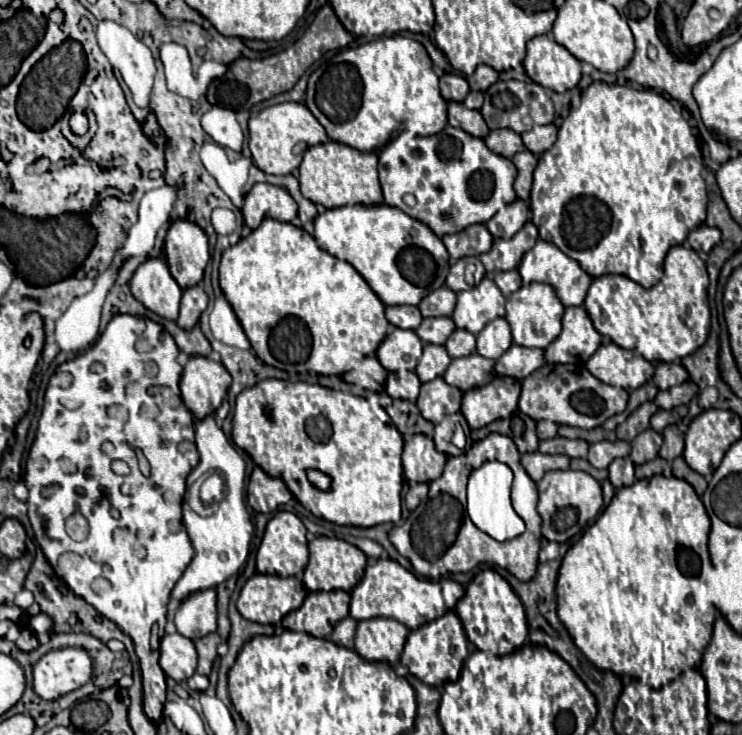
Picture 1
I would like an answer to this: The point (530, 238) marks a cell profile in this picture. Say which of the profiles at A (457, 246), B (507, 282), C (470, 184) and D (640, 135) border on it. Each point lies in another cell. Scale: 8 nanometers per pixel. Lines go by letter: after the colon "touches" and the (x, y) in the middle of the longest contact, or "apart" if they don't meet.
A: touches (488, 250)
B: touches (504, 270)
C: apart
D: touches (535, 226)

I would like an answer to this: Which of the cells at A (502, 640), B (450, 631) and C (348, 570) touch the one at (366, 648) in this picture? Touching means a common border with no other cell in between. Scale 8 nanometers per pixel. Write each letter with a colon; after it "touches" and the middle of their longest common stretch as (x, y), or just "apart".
A: apart
B: touches (403, 647)
C: apart

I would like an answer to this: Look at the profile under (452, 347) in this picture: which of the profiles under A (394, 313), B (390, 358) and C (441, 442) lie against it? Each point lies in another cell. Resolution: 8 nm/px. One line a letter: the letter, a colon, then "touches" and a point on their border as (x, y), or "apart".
A: apart
B: apart
C: apart

